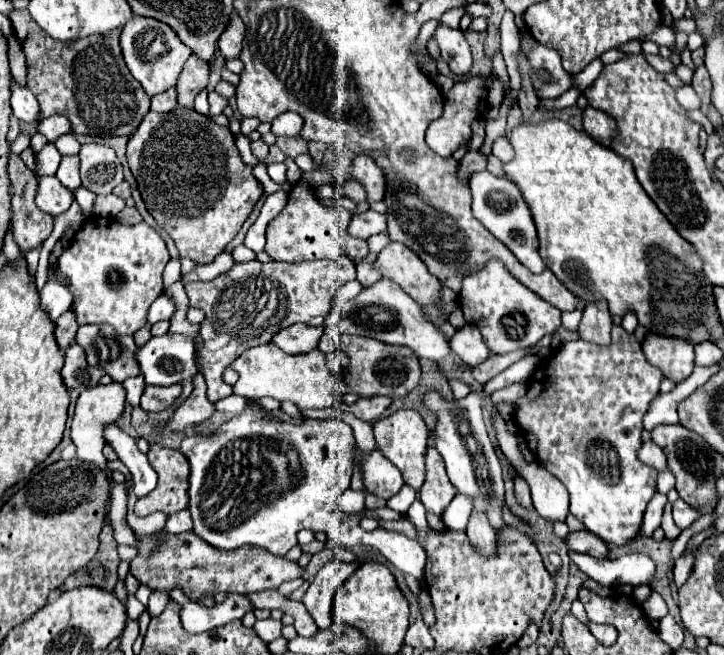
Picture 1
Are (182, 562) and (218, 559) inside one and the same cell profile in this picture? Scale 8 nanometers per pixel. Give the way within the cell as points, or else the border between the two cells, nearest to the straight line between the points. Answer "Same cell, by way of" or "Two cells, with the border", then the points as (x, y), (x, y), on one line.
Same cell, by way of (200, 555)

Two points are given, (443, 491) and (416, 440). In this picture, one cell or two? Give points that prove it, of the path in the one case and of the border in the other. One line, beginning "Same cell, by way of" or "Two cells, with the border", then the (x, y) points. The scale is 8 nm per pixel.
Two cells, with the border (418, 493), (425, 482), (425, 451), (427, 446)

